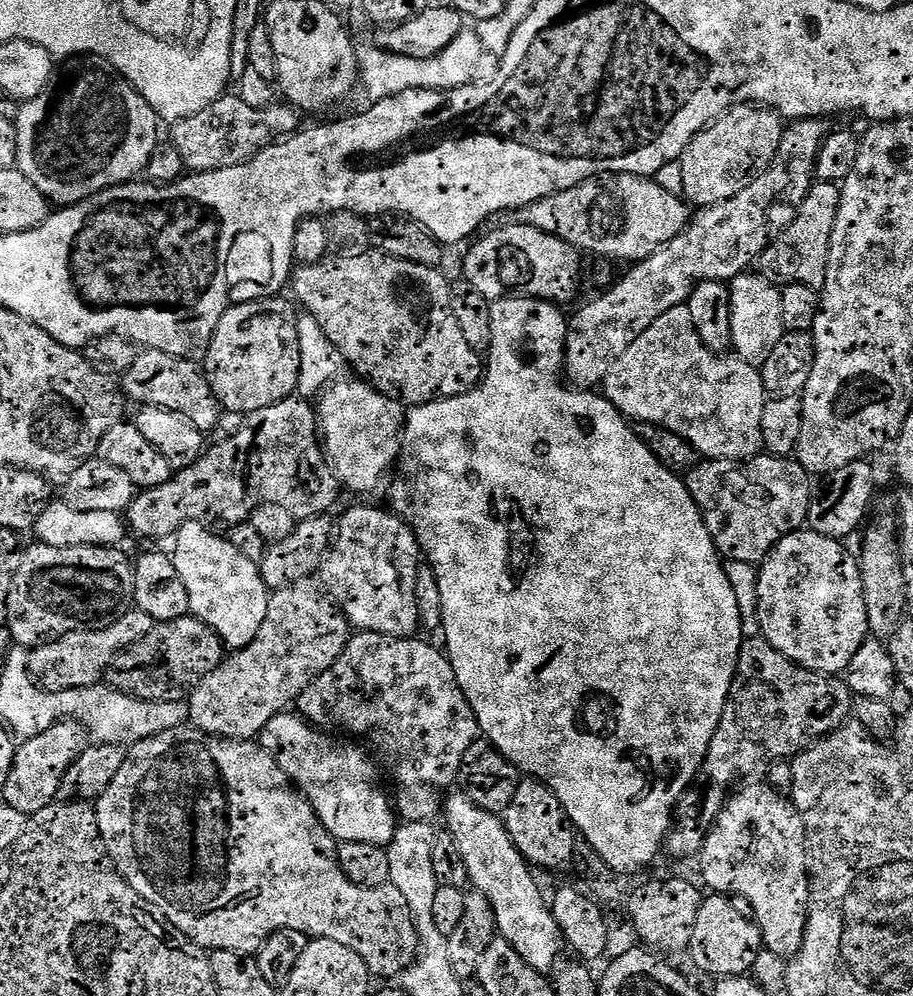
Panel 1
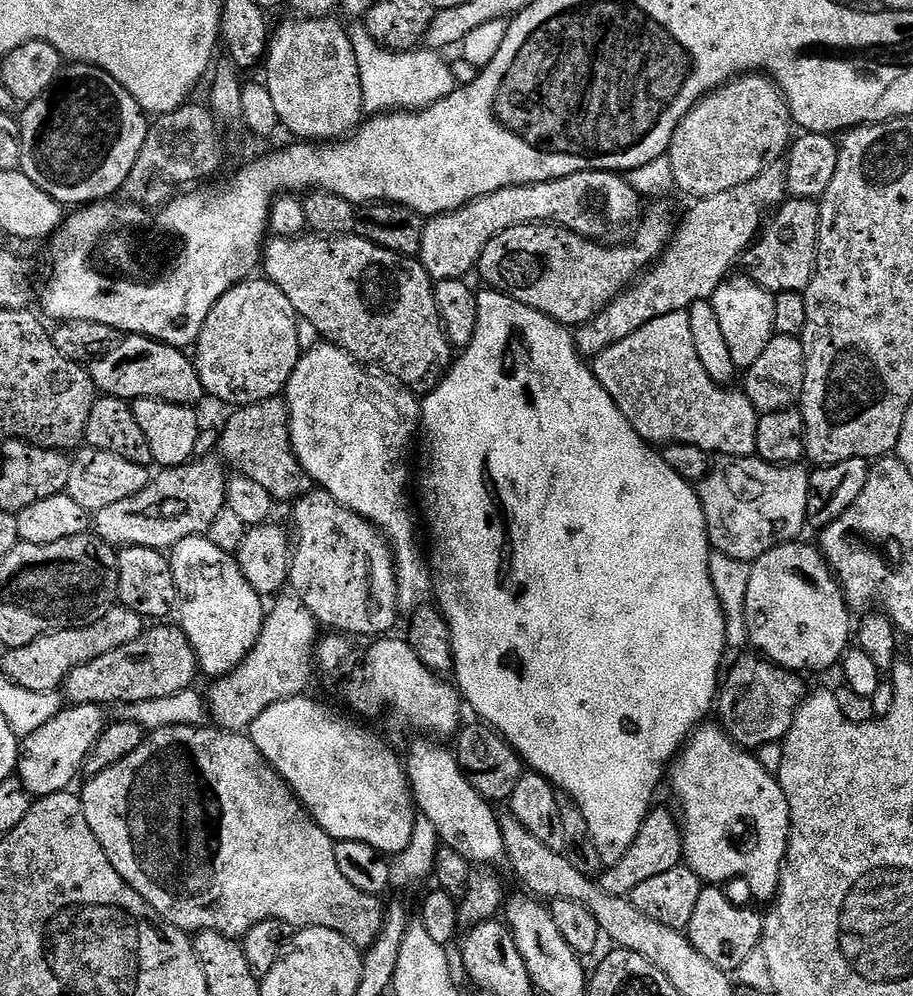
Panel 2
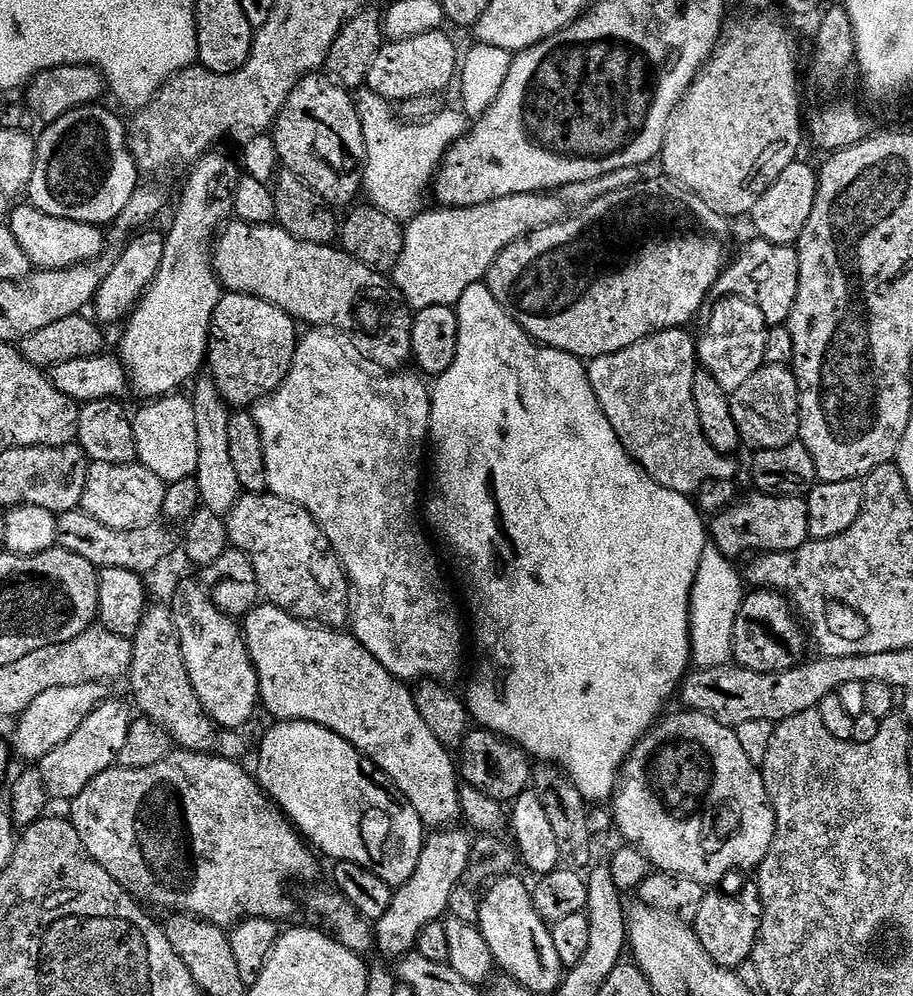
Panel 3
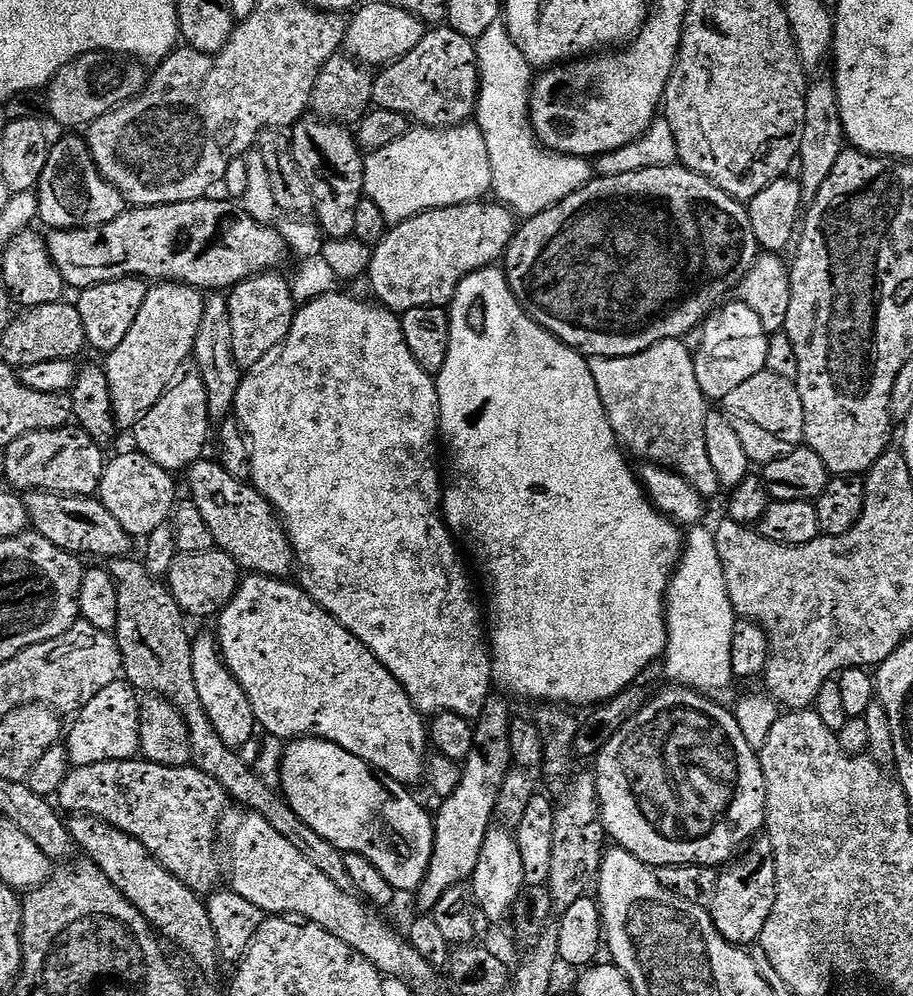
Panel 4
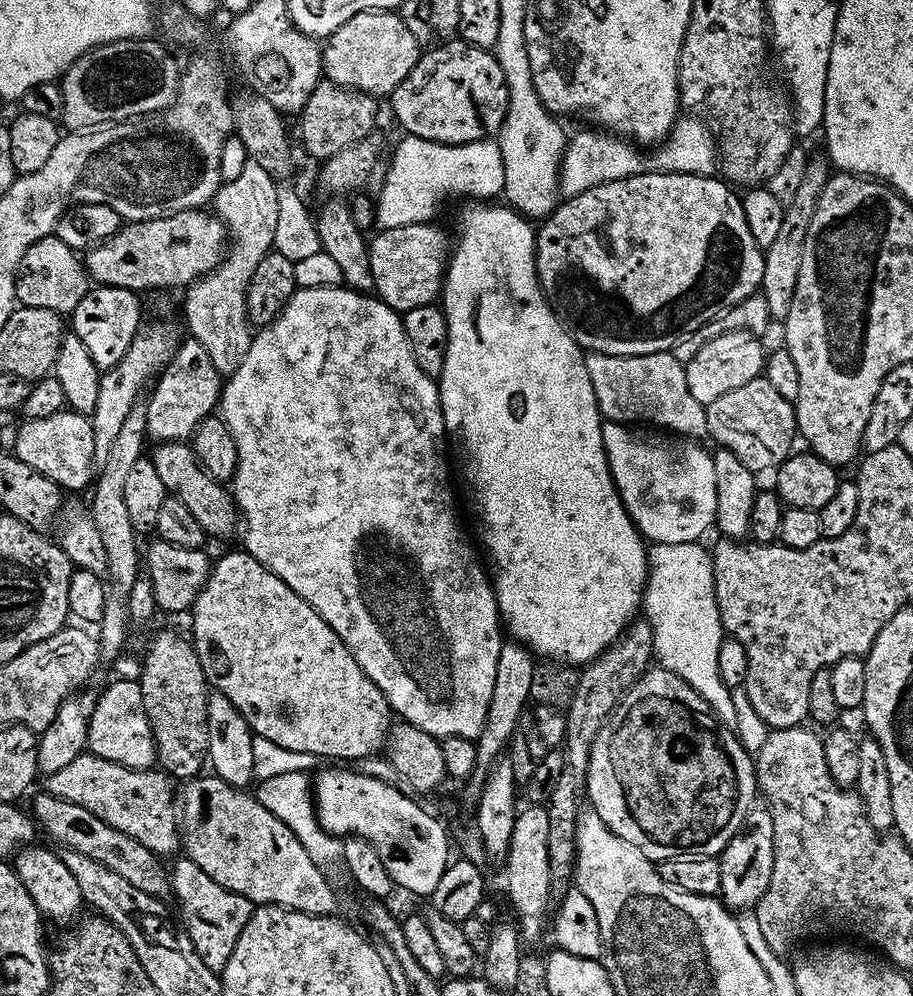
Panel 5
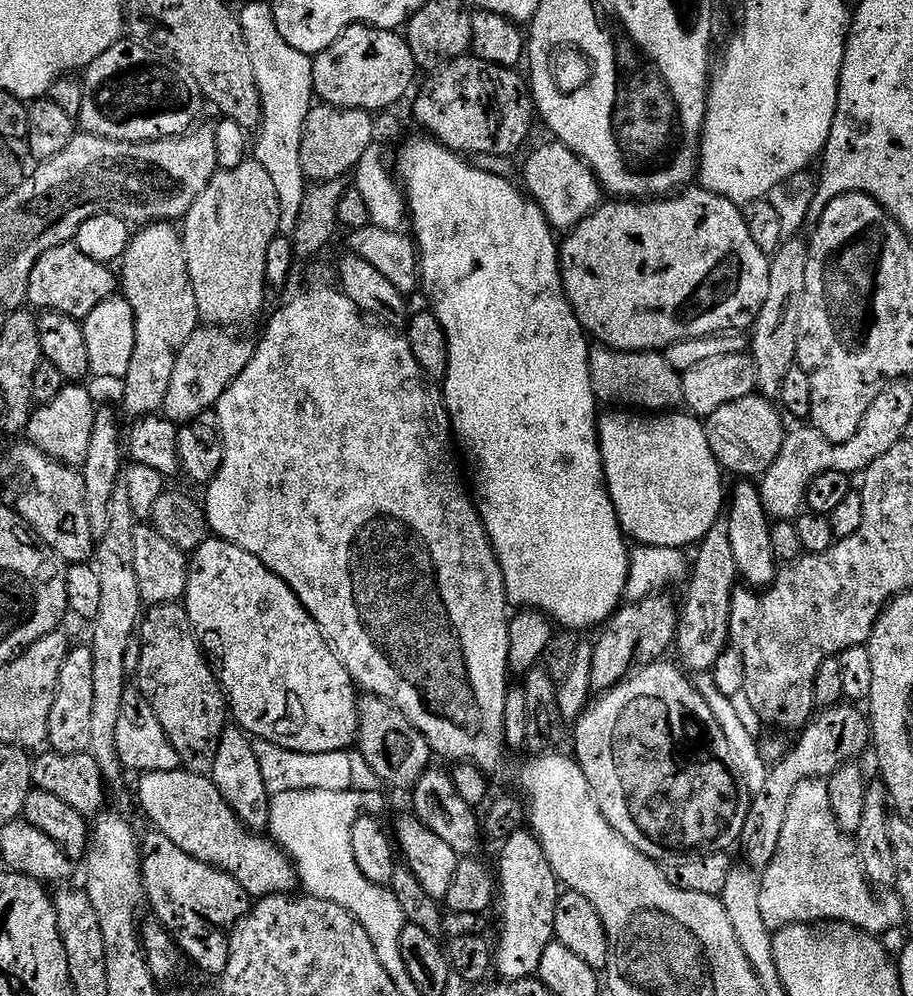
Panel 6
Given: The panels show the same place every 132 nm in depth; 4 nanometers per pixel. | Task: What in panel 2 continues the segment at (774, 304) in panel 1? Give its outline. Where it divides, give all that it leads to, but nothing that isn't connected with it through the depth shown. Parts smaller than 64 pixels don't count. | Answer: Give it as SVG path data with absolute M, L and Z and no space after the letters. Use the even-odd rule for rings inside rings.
M725 282L710 301L710 307L716 311L716 324L720 327L720 336L728 347L728 356L732 364L741 370L747 370L762 358L762 350L771 344L772 337L777 335L774 326L774 306L776 296L773 293L759 287L747 286Z

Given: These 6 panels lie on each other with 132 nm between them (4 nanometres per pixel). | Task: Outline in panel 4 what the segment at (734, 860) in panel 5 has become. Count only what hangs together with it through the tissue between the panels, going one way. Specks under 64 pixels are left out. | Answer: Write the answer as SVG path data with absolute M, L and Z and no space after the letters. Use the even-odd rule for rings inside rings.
M744 860L740 868L728 866L719 873L720 884L710 911L719 935L733 946L755 945L776 905L776 881L764 860ZM768 868L768 872L766 871ZM725 871L725 872L724 872Z

